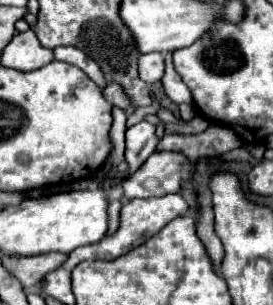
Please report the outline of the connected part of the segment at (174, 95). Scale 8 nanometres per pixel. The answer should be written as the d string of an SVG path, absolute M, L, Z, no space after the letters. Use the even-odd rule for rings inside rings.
M167 52L167 54L163 54L163 56L165 56L165 74L163 74L163 78L161 78L161 84L163 84L165 94L167 94L173 102L177 102L177 104L181 104L181 102L193 104L193 94L191 94L191 90L181 82L179 74L175 72L171 54Z

